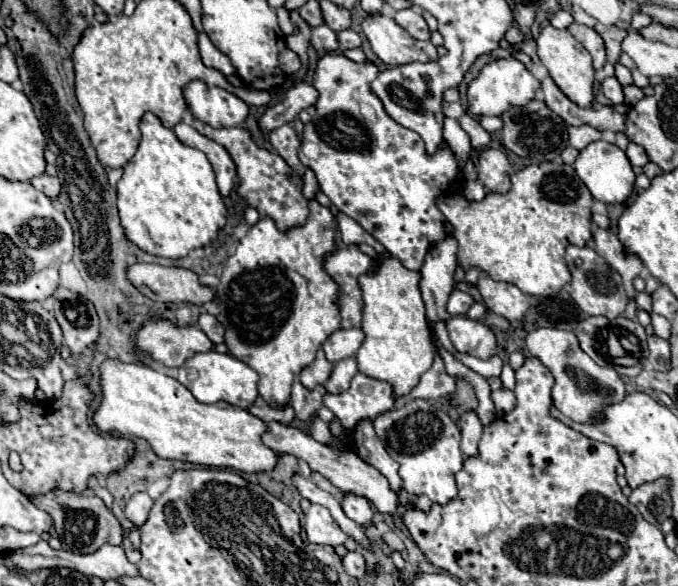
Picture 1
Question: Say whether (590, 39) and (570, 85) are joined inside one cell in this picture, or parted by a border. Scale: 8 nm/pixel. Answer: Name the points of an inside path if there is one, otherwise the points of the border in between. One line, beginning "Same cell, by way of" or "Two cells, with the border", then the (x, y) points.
Two cells, with the border (568, 29), (569, 33), (577, 41), (581, 42), (584, 50), (591, 54), (592, 64), (596, 72)

